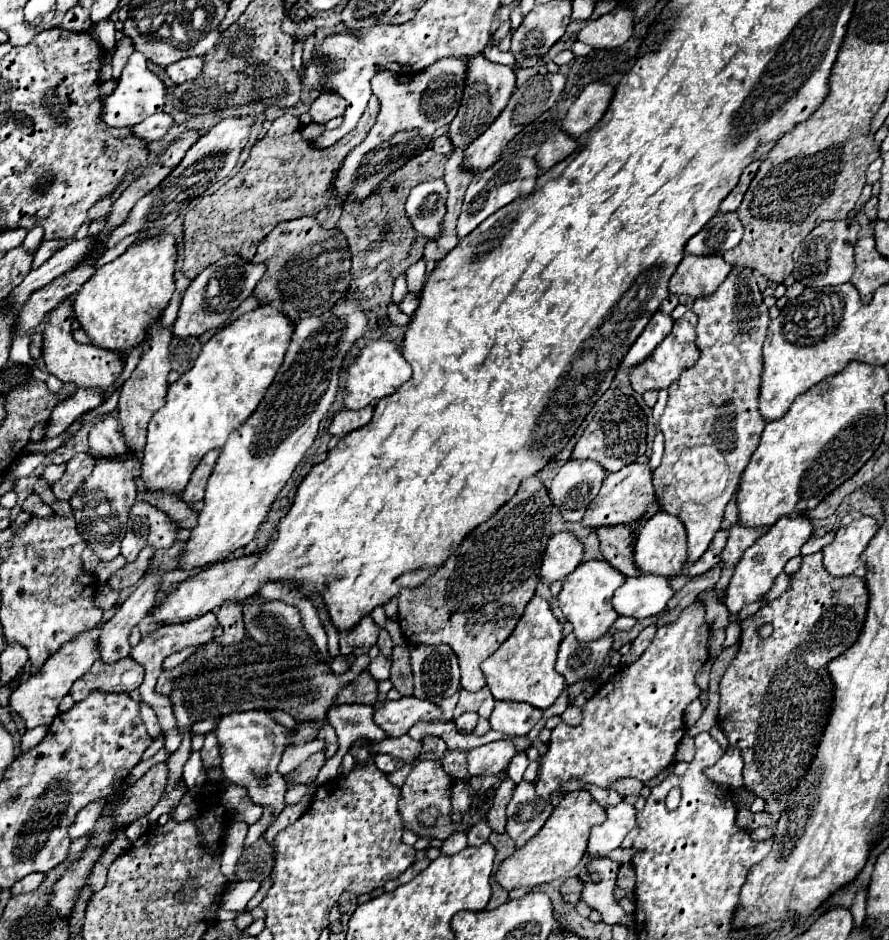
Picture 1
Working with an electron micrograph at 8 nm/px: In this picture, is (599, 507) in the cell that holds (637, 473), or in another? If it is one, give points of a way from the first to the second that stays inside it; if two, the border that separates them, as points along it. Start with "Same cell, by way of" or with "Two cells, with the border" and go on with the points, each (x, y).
Same cell, by way of (618, 489)

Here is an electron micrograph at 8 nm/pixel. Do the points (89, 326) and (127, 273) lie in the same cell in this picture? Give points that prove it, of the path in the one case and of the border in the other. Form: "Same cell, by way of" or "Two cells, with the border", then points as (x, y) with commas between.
Same cell, by way of (120, 304)

